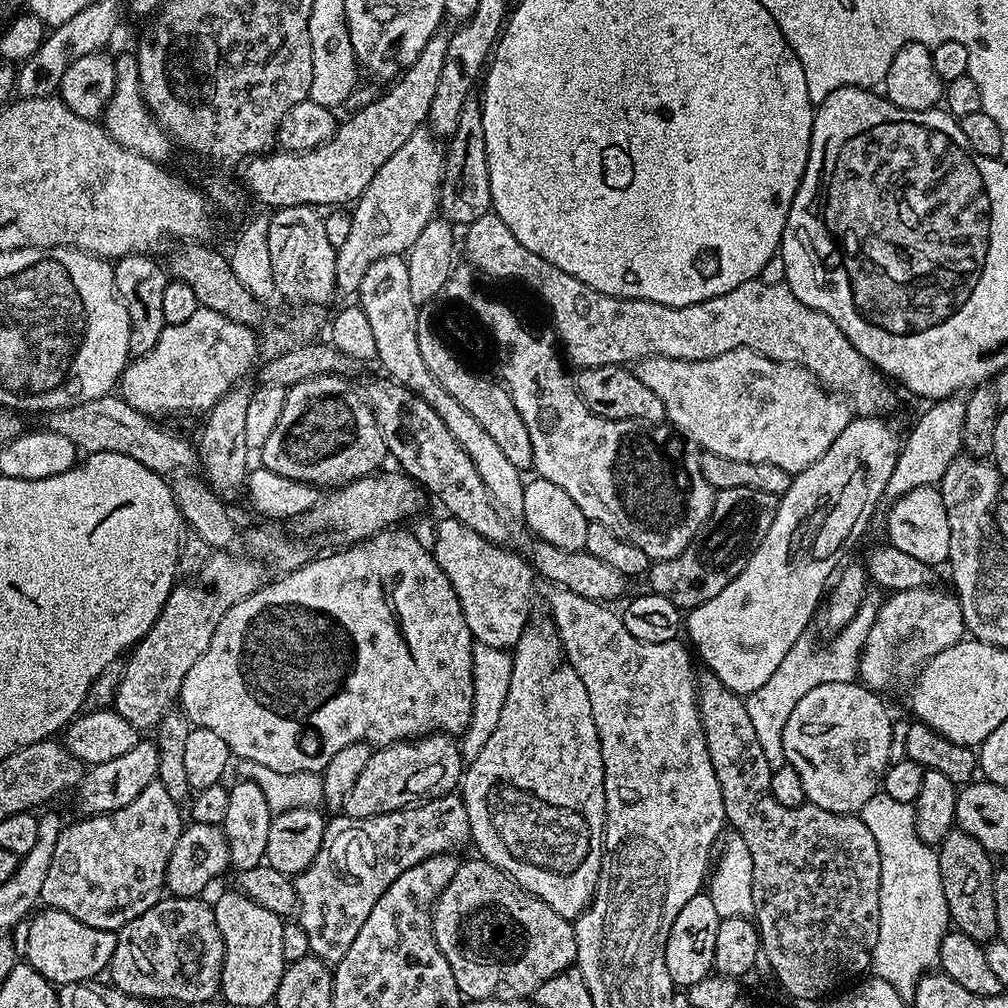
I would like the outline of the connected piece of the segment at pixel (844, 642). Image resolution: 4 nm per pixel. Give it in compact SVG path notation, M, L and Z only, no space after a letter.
M872 598L865 599L858 614L854 614L854 618L850 618L845 628L835 633L831 637L832 641L821 648L811 644L808 638L794 642L790 654L782 658L778 670L770 674L766 686L754 690L746 698L750 722L754 722L758 742L762 742L762 750L766 750L766 758L772 763L773 768L780 768L786 762L782 750L782 730L786 726L786 718L790 718L794 706L798 706L801 698L810 694L814 686L822 686L826 682L853 682L857 679L860 655L866 646L866 634L870 634L870 626L874 626L877 609L877 601L872 601Z

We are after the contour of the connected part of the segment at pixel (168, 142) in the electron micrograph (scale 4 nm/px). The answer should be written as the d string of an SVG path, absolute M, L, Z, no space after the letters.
M136 52L119 53L116 56L116 82L114 94L106 106L102 117L102 127L108 136L118 146L130 150L134 154L142 154L142 158L150 158L156 164L164 164L172 156L174 141L166 129L161 126L154 114L144 101L144 95L140 89L140 71L136 61Z

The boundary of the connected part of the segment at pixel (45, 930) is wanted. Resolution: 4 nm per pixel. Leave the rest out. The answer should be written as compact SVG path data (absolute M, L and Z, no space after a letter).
M44 908L40 914L35 913L29 921L29 932L27 946L24 953L26 962L31 965L36 972L42 974L49 983L59 986L61 984L85 983L92 976L96 975L98 969L107 969L109 962L113 958L114 948L117 945L116 932L98 930L96 927L88 927L85 923L72 918L65 911L57 908Z

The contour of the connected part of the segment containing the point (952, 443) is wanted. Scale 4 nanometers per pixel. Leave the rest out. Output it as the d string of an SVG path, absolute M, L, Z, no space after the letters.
M960 398L938 400L927 405L928 409L916 420L912 433L902 440L900 453L896 455L894 474L890 474L890 482L886 482L885 497L889 501L905 496L915 488L930 488L939 485L950 462L961 455L963 444L963 416L965 401Z

